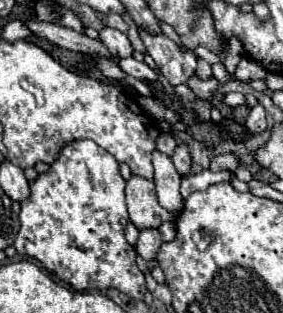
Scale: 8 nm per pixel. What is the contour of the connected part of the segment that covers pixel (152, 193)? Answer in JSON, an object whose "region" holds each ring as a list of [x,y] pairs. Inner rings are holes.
{"region":[[[132,176],[128,180],[126,204],[128,204],[130,222],[134,222],[138,230],[158,228],[162,222],[172,222],[178,218],[176,212],[168,212],[158,204],[154,182],[140,176]]]}

